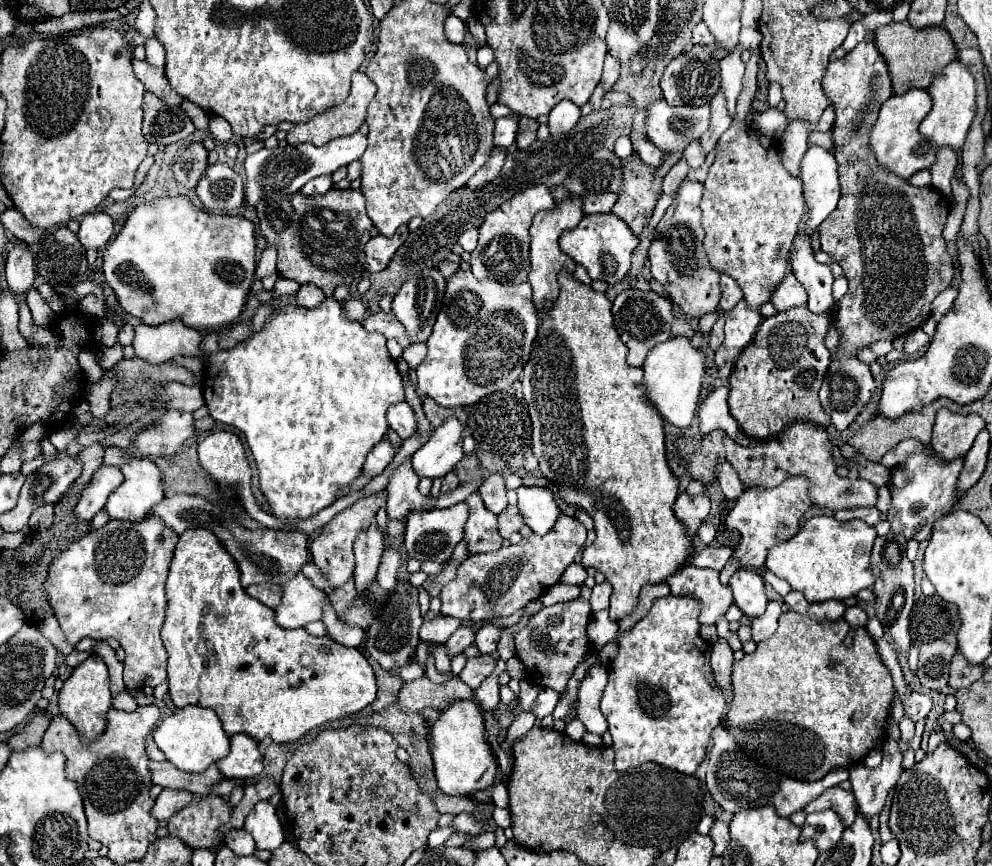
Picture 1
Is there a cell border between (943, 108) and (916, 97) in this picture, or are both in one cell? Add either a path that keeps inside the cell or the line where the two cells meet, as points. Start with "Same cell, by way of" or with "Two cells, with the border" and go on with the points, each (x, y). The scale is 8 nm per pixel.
Two cells, with the border (927, 89), (928, 94), (932, 97), (933, 106), (931, 112), (922, 120), (919, 129), (929, 141), (935, 142), (939, 147)

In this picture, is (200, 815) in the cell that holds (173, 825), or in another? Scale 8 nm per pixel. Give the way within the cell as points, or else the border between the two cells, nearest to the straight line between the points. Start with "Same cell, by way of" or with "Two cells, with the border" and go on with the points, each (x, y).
Same cell, by way of (188, 810)

